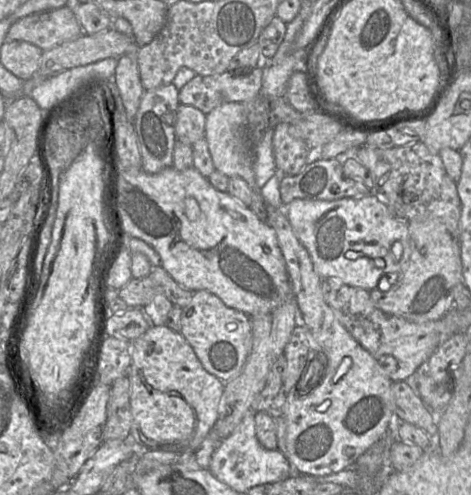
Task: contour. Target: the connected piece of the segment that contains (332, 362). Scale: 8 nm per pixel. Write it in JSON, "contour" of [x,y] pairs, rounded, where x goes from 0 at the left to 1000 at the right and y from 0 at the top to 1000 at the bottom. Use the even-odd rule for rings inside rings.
{"contour":[[[565,412],[565,428],[567,428],[567,451],[582,463],[597,509],[605,527],[607,547],[614,560],[616,576],[620,592],[628,604],[631,618],[635,624],[635,642],[637,651],[652,663],[656,673],[662,677],[665,685],[673,691],[673,695],[682,701],[682,711],[669,705],[660,705],[665,715],[671,719],[682,719],[682,725],[669,725],[669,739],[665,739],[665,749],[660,752],[665,758],[662,774],[667,770],[667,780],[658,786],[656,782],[633,782],[626,780],[626,792],[616,792],[607,798],[607,903],[605,903],[605,919],[614,929],[616,937],[624,945],[628,956],[637,956],[643,960],[658,960],[662,964],[688,964],[705,958],[720,956],[737,945],[745,945],[754,941],[758,927],[773,917],[781,907],[786,907],[794,897],[807,891],[830,867],[832,853],[837,848],[837,836],[832,832],[832,816],[830,816],[830,780],[834,770],[830,770],[811,745],[803,739],[800,731],[786,717],[781,709],[777,709],[737,669],[737,665],[720,651],[713,636],[709,634],[703,620],[692,612],[684,570],[686,562],[682,562],[667,543],[660,519],[648,499],[639,493],[631,477],[626,475],[622,461],[607,436],[605,424],[601,420],[584,420],[575,414]]]}

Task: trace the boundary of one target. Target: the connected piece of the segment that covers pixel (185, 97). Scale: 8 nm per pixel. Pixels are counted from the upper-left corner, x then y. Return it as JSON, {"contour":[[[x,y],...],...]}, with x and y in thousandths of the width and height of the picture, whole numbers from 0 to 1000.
{"contour":[[[552,131],[514,156],[495,154],[482,143],[450,154],[414,152],[414,156],[382,182],[380,206],[382,210],[414,216],[435,232],[478,208],[524,208],[550,192],[558,149],[561,137]]]}

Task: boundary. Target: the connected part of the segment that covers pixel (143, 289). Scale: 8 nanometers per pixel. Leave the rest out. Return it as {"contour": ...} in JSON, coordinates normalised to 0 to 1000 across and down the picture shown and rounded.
{"contour":[[[325,539],[316,556],[304,562],[280,562],[253,586],[274,622],[299,622],[323,602],[346,592],[367,616],[391,620],[408,602],[412,590],[384,580],[363,556],[344,539]]]}

